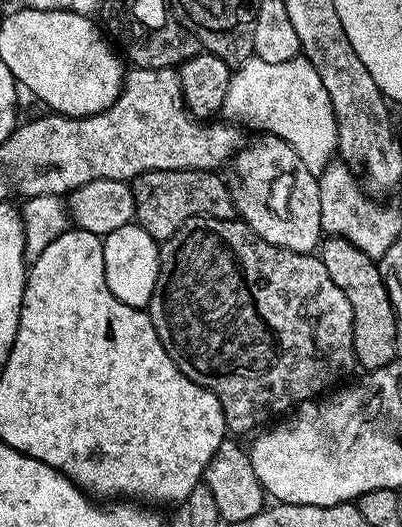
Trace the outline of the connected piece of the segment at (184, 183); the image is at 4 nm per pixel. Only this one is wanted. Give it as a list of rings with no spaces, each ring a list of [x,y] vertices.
[[[146,171],[132,180],[134,189],[134,218],[139,227],[144,228],[153,239],[165,241],[184,225],[184,221],[196,217],[213,219],[233,219],[236,212],[227,180],[213,171]]]

